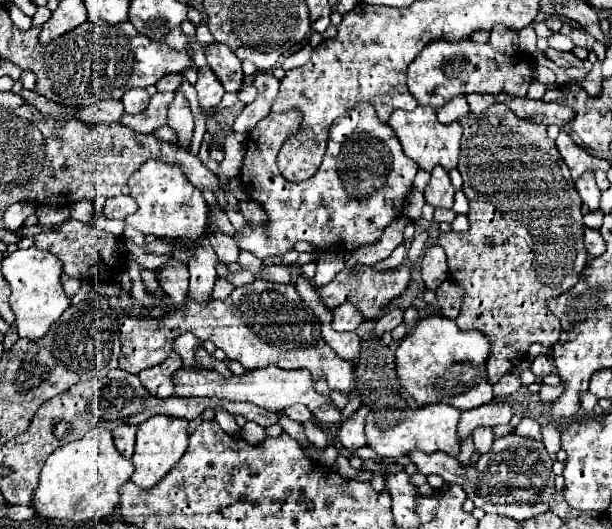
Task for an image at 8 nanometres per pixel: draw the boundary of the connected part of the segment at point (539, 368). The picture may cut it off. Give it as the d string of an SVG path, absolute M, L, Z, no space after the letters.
M538 355L534 361L532 361L532 373L536 377L544 377L544 375L550 375L554 371L554 365L550 361L550 357L546 355Z

